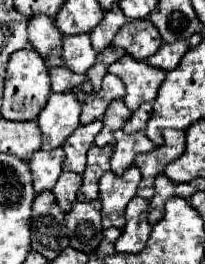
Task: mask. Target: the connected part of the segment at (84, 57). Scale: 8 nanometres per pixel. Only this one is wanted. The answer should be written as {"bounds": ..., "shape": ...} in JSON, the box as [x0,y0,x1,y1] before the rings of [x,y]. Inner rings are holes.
{"bounds":[63,34,95,74],"shape":[[[89,34],[63,36],[63,60],[65,66],[77,74],[85,74],[89,66],[95,64],[95,50],[91,48]]]}

